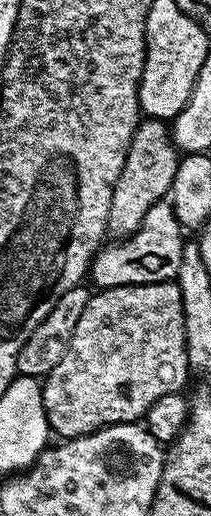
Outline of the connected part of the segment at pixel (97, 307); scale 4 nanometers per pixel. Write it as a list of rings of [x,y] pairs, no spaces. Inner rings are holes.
[[[164,280],[158,284],[103,288],[90,295],[87,310],[79,317],[75,334],[71,334],[67,354],[63,354],[59,366],[44,377],[42,396],[47,422],[61,438],[86,436],[112,424],[131,424],[146,416],[163,394],[181,392],[189,376],[183,298],[176,282]]]

